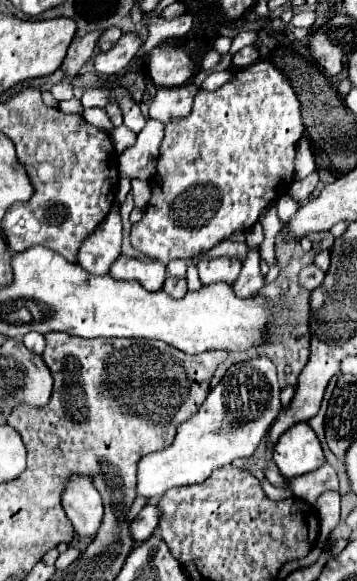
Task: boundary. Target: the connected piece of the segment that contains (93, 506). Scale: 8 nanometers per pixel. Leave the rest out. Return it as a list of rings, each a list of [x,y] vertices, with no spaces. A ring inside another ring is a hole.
[[[70,474],[62,492],[62,508],[78,536],[94,536],[102,524],[102,500],[86,474]]]

